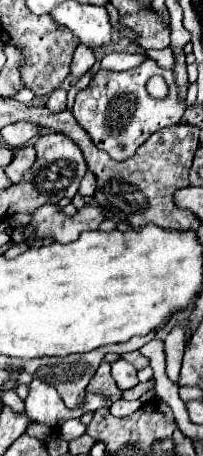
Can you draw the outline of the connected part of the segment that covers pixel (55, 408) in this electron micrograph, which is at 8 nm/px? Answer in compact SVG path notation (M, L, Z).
M34 379L30 383L30 393L28 393L24 405L26 405L26 413L32 421L58 429L56 425L62 425L66 419L80 417L92 409L100 409L104 405L104 399L98 397L96 393L86 393L86 399L82 405L78 405L76 409L66 409L60 395L56 395L56 389L52 385L48 385L46 381Z

